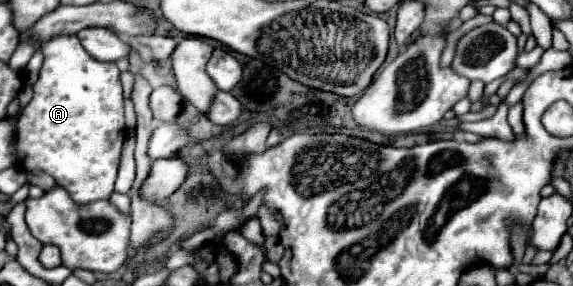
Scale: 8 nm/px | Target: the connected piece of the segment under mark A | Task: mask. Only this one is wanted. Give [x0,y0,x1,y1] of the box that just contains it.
[16,36,126,204]

